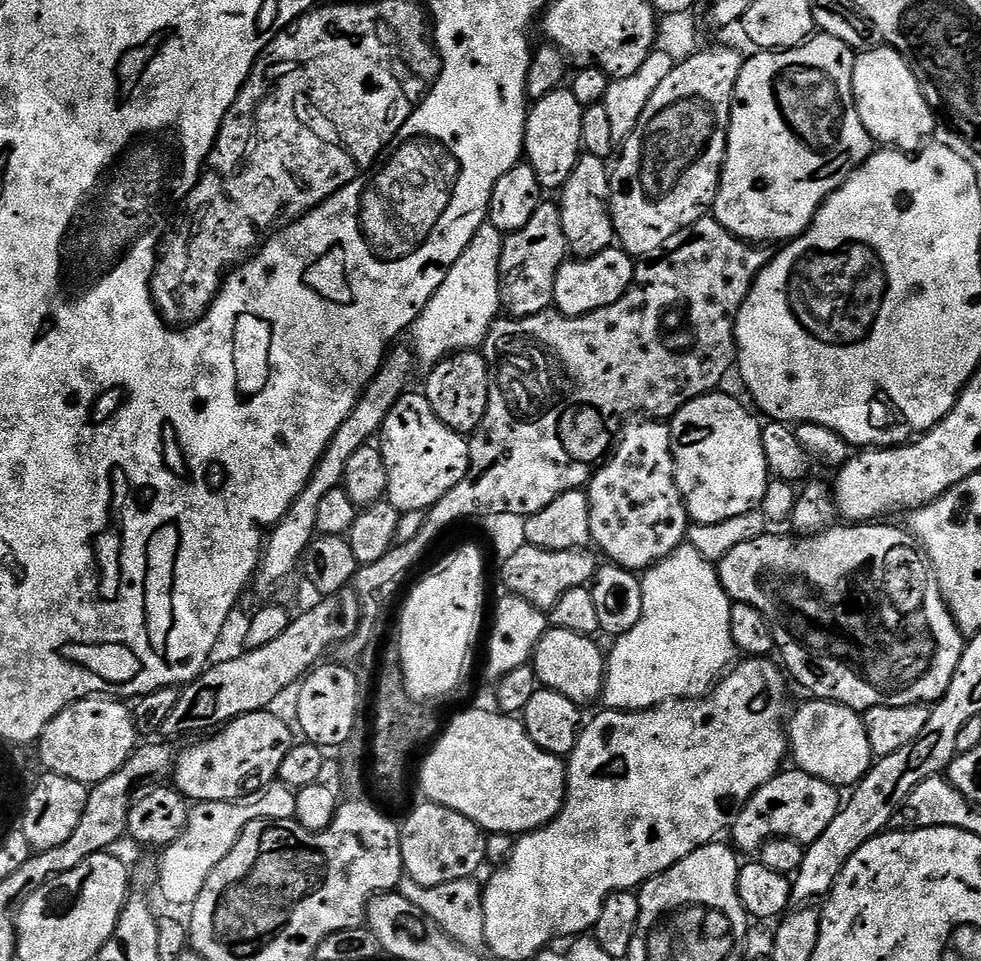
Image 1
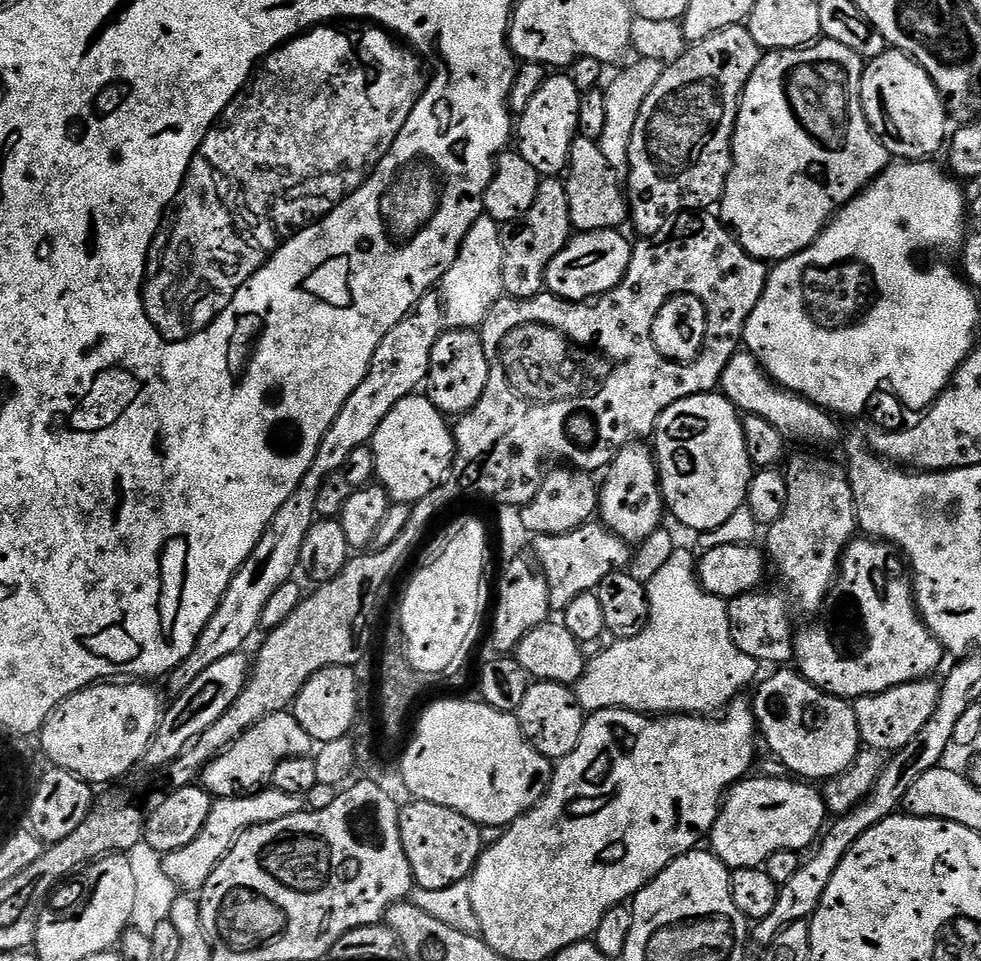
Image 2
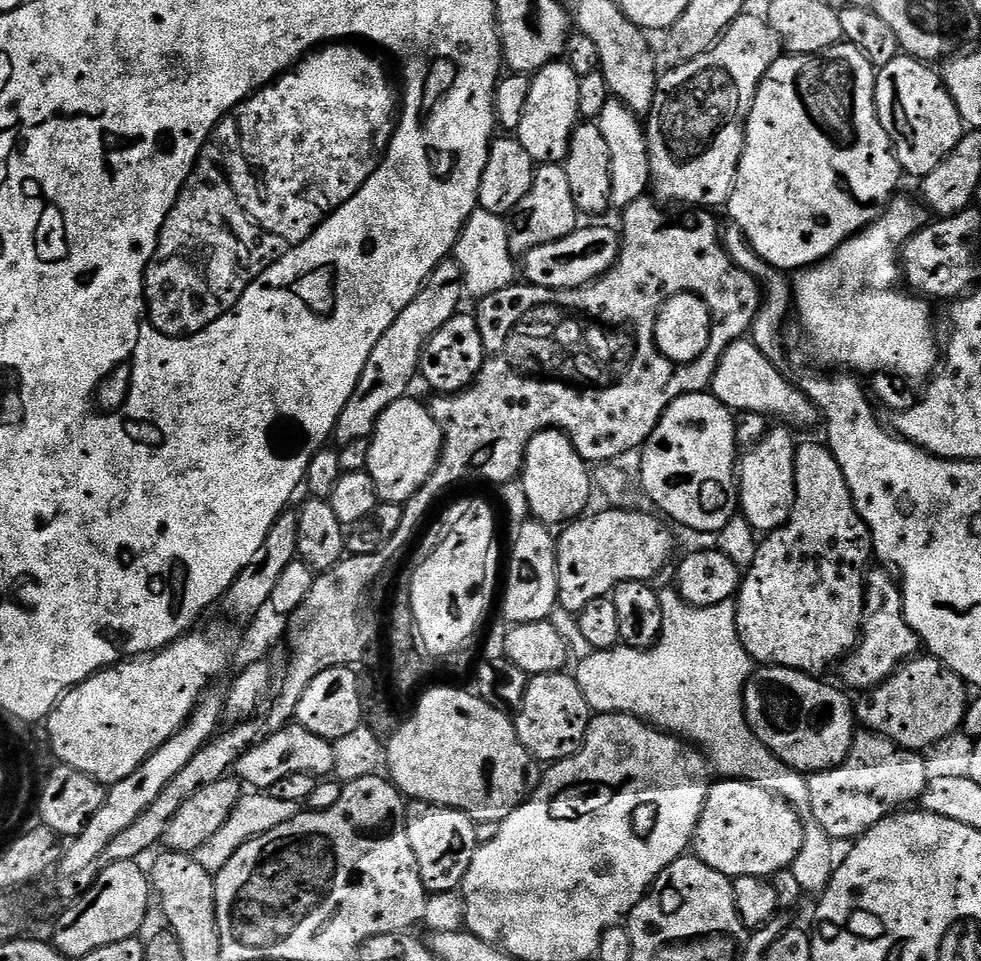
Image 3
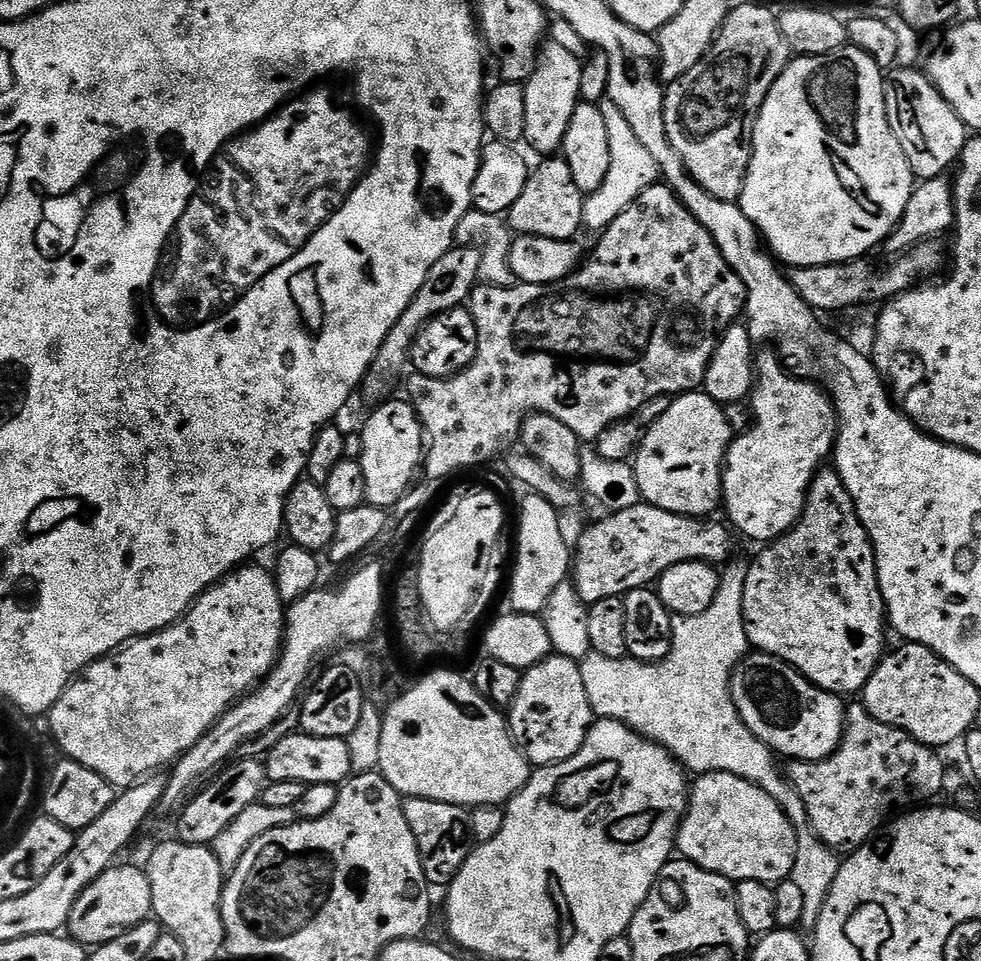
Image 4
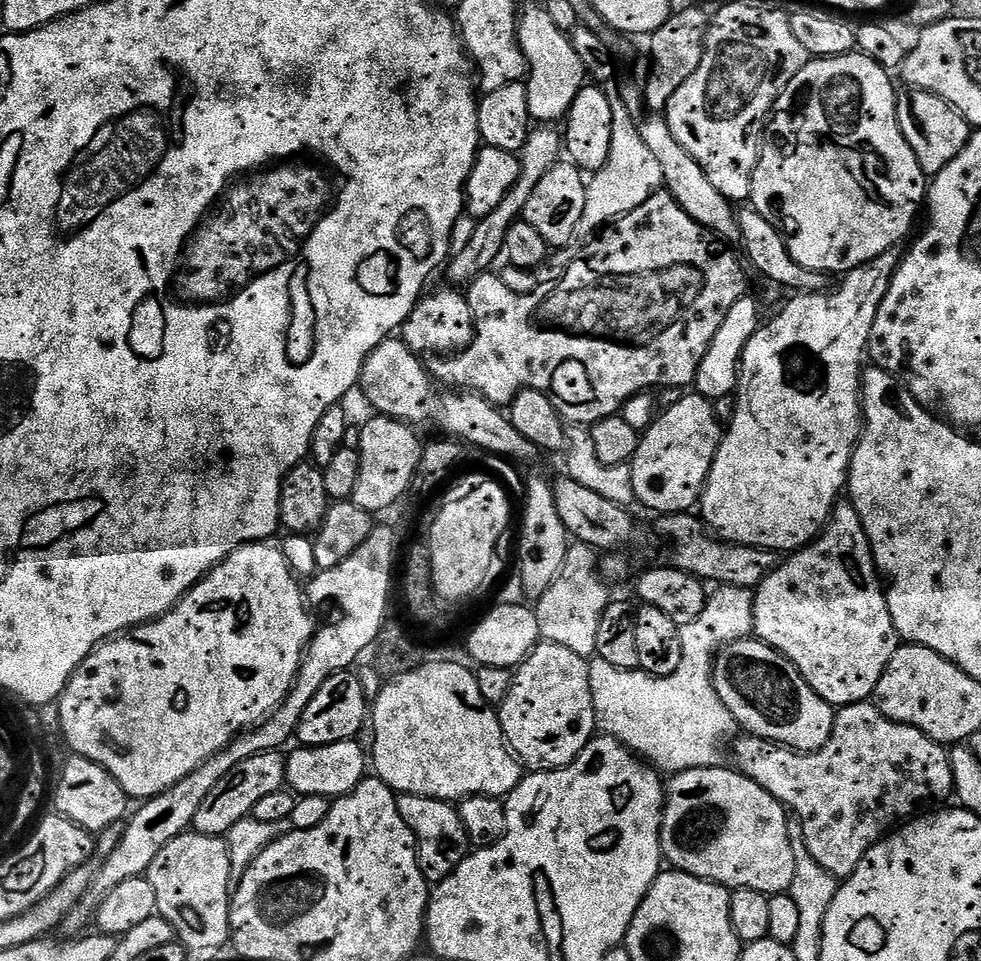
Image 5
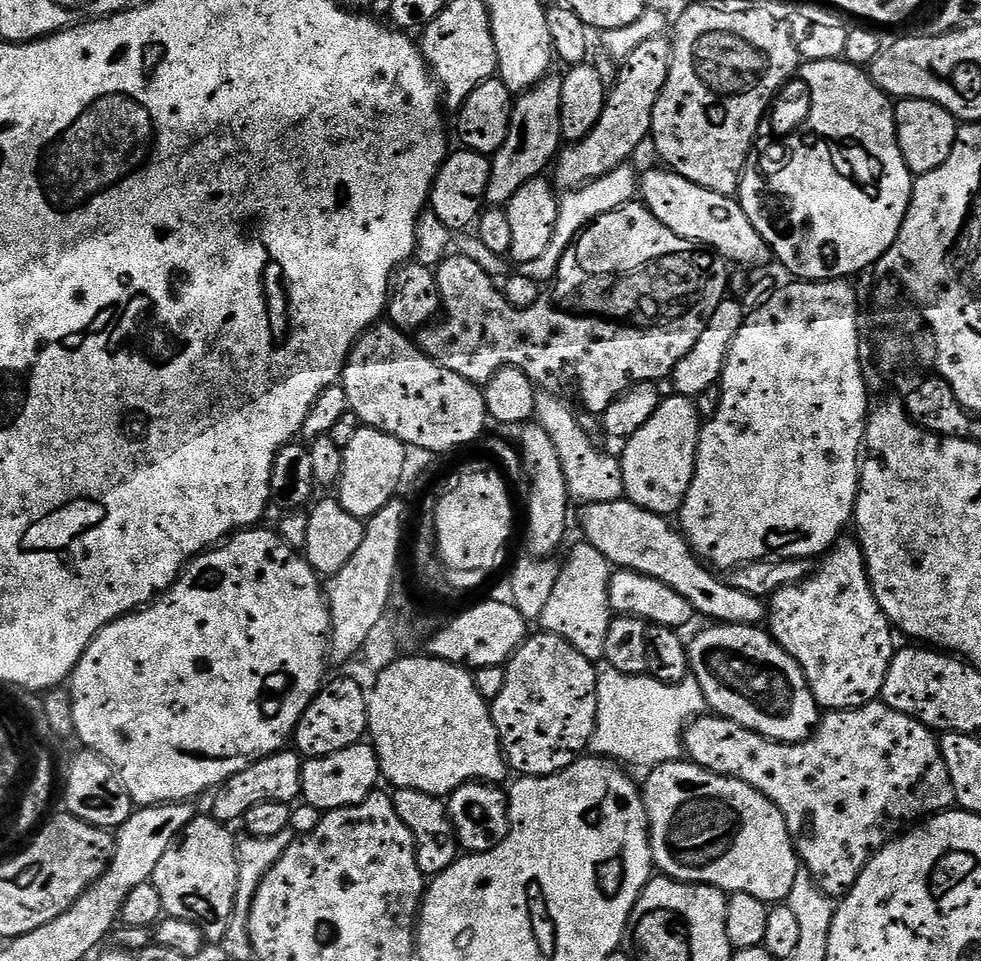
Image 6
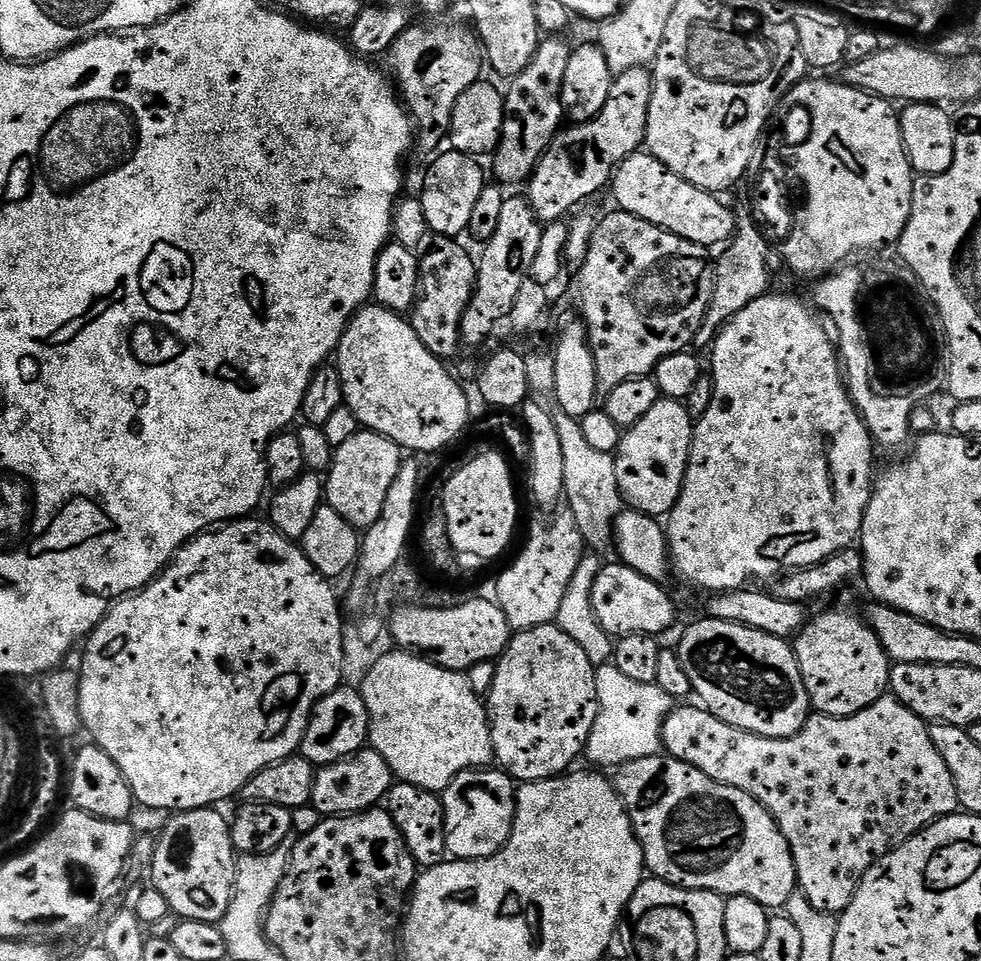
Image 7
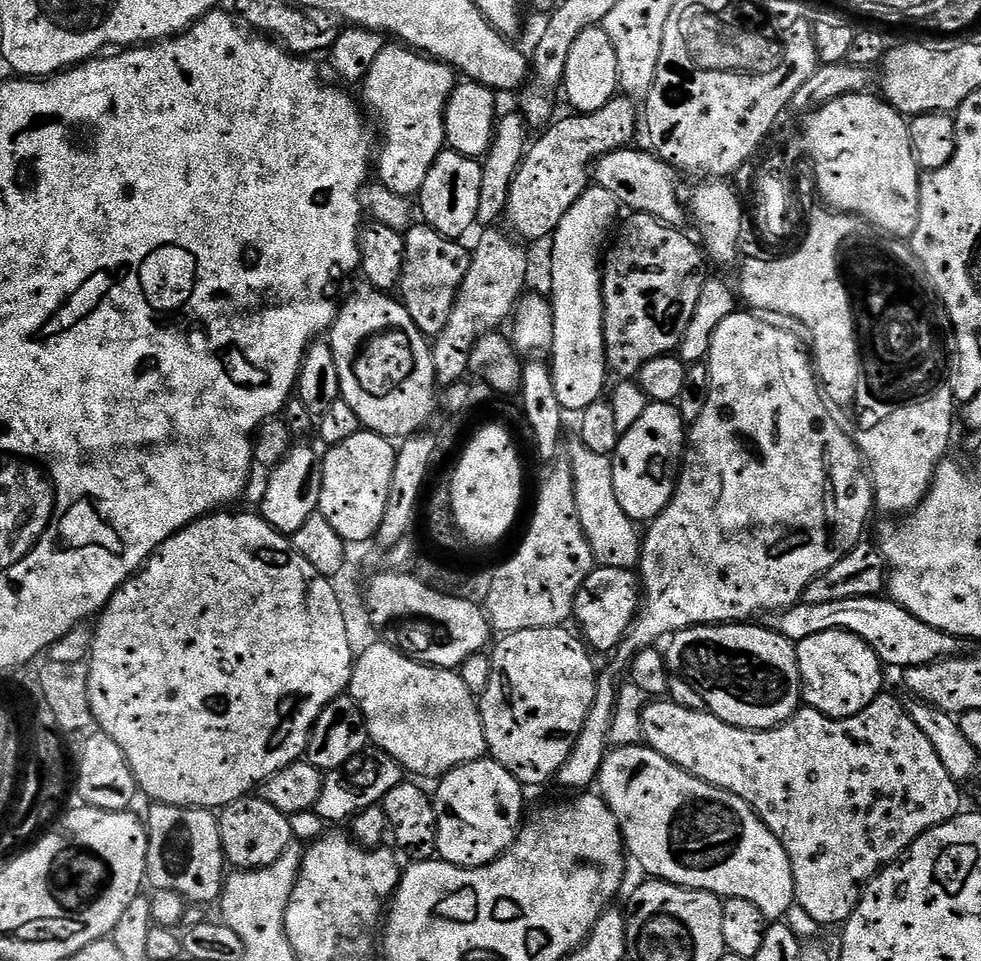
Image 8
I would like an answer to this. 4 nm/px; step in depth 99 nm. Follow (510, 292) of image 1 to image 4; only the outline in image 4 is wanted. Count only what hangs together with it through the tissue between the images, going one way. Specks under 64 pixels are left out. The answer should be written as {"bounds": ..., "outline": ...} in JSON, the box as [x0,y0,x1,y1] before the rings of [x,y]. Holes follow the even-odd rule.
{"bounds":[506,158,585,240],"outline":[[[544,158],[540,165],[528,174],[526,190],[522,190],[518,202],[506,214],[506,223],[513,233],[536,235],[555,240],[572,240],[576,231],[581,231],[584,222],[585,193],[574,186],[570,166],[563,158]]]}

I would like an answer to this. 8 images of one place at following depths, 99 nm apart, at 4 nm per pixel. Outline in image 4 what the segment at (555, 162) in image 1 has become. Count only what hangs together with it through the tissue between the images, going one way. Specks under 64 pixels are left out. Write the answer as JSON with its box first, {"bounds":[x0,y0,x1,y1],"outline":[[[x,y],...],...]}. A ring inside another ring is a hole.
{"bounds":[524,42,582,154],"outline":[[[548,42],[540,49],[536,69],[524,84],[526,94],[526,130],[524,140],[540,154],[556,154],[564,147],[566,130],[574,110],[581,103],[580,83],[582,82],[581,57],[570,54],[563,46]]]}

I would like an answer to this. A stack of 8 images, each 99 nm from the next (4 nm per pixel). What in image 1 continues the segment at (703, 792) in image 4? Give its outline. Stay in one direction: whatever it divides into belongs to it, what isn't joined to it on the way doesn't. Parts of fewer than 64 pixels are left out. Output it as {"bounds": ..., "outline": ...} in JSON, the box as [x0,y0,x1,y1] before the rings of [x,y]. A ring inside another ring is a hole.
{"bounds":[730,770,842,853],"outline":[[[799,770],[784,771],[777,771],[775,778],[763,784],[735,813],[730,824],[731,843],[741,853],[759,853],[764,841],[777,836],[797,840],[805,846],[813,844],[822,838],[822,830],[826,830],[826,826],[830,826],[830,822],[834,822],[840,813],[842,796],[835,784]]]}

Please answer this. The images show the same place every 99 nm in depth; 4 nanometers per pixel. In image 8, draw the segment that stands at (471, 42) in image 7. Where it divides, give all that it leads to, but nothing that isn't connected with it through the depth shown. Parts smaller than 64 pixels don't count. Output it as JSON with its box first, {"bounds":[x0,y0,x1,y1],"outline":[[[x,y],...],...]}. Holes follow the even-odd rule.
{"bounds":[363,42,458,197],"outline":[[[399,42],[385,43],[383,50],[374,58],[374,66],[364,75],[363,103],[368,103],[367,111],[372,111],[371,119],[380,123],[378,136],[384,141],[378,144],[378,159],[375,171],[380,171],[379,183],[394,194],[415,197],[430,174],[430,166],[445,151],[444,115],[448,100],[458,83],[455,68],[443,64],[407,47]]]}

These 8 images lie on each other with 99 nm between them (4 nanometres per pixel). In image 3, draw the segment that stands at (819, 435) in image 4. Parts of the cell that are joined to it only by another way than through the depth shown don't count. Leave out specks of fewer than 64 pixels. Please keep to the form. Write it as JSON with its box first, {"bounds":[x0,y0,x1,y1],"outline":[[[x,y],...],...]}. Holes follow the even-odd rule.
{"bounds":[738,426,797,534],"outline":[[[776,426],[762,442],[747,449],[738,460],[738,508],[757,533],[767,534],[780,528],[790,518],[794,506],[794,458],[797,441],[787,427]]]}

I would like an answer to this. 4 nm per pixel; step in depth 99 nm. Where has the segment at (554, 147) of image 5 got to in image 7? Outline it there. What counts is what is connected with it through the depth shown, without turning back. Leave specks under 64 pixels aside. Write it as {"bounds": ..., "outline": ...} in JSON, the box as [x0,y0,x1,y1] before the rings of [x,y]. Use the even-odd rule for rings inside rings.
{"bounds":[492,34,573,184],"outline":[[[552,34],[541,39],[530,65],[511,79],[509,83],[511,86],[505,91],[503,134],[492,156],[494,174],[499,179],[496,179],[499,183],[514,184],[520,180],[522,182],[529,179],[536,169],[537,162],[544,157],[544,151],[551,146],[552,139],[556,137],[557,132],[561,131],[565,123],[566,117],[562,106],[562,78],[566,78],[566,65],[570,63],[573,45],[567,44],[564,39],[565,37],[560,34]]]}

